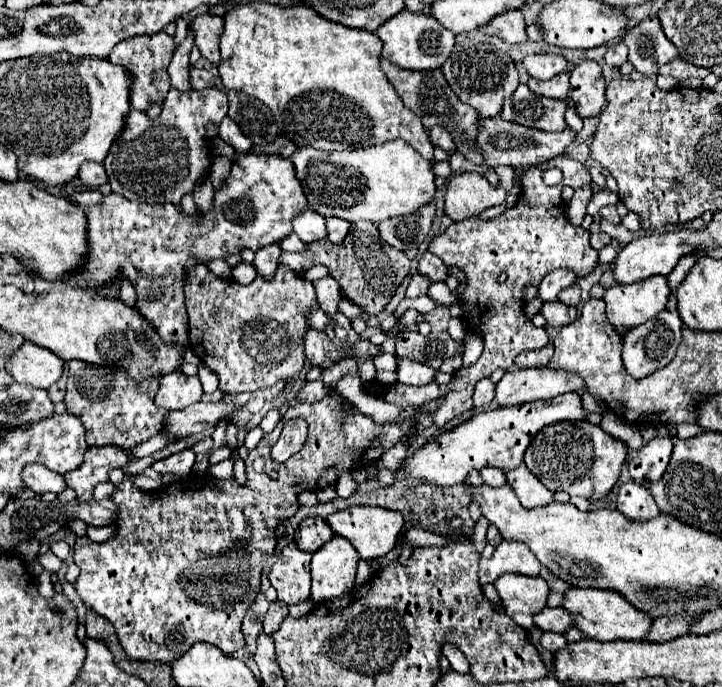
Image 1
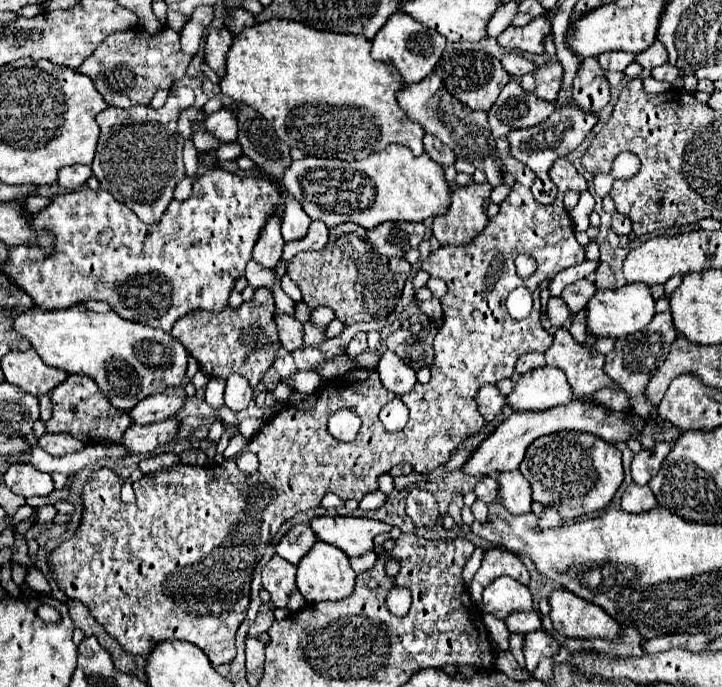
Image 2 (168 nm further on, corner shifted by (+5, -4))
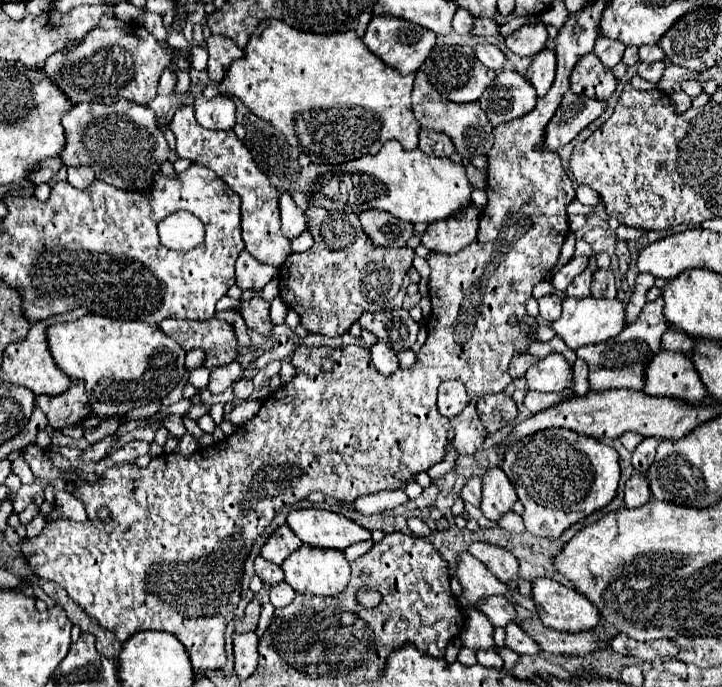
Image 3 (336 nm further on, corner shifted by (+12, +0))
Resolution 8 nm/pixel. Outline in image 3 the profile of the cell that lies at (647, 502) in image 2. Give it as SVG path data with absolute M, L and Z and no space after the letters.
M632 475L626 481L626 489L624 489L624 503L626 507L640 507L644 503L650 501L650 489L646 483L644 475Z

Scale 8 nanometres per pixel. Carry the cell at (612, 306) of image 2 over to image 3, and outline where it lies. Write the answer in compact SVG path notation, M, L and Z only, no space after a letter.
M566 297L562 301L562 317L556 323L552 323L552 329L556 331L556 335L562 337L570 349L604 343L604 341L612 339L612 335L618 335L624 327L626 327L626 305L618 297L614 297L614 299Z

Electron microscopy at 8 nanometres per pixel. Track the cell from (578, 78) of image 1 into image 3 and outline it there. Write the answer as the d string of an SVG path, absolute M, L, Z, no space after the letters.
M594 53L584 55L570 77L570 91L588 99L608 99L616 89L616 79Z

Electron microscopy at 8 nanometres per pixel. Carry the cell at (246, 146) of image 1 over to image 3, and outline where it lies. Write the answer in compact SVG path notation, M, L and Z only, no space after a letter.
M204 95L194 101L196 119L202 127L214 131L232 129L236 123L236 107L228 97L214 97L206 99Z

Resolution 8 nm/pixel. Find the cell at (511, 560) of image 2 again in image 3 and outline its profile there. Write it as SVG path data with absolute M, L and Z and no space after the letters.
M472 543L468 547L468 553L474 555L478 561L482 561L504 583L510 583L512 579L518 577L518 571L520 571L518 559L502 547L496 547L490 543Z

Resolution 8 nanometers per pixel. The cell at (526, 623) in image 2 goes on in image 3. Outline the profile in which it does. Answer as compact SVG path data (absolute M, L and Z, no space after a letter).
M492 597L486 599L484 603L478 603L478 609L490 619L494 627L506 627L510 621L516 619L516 609L514 603L510 603L504 597Z

